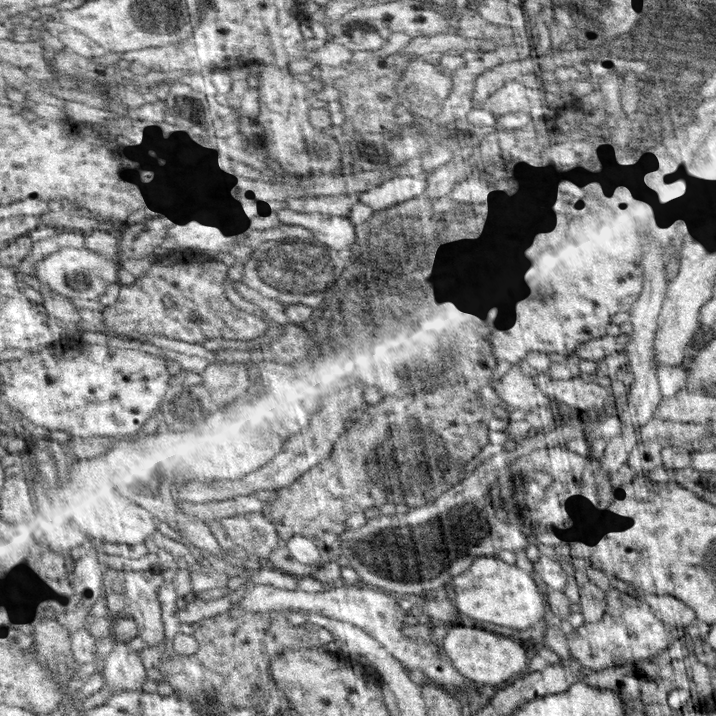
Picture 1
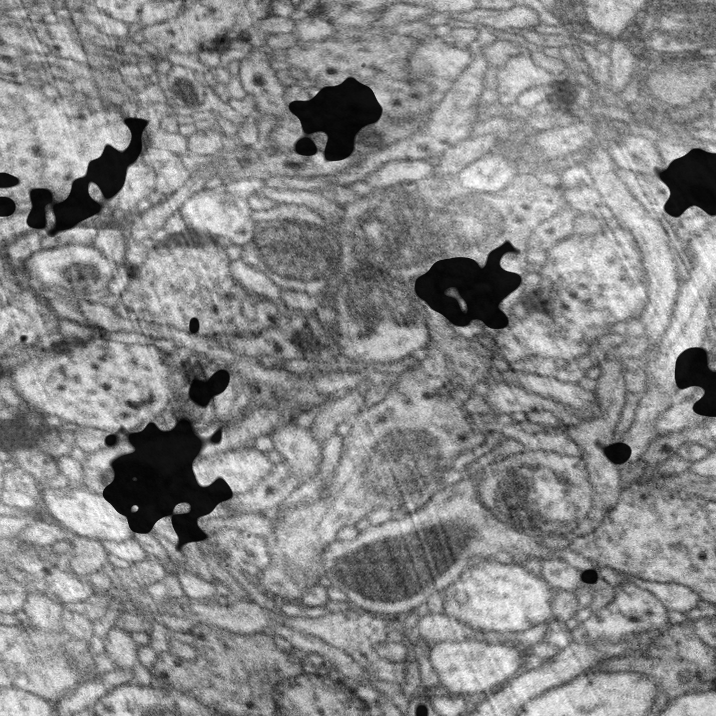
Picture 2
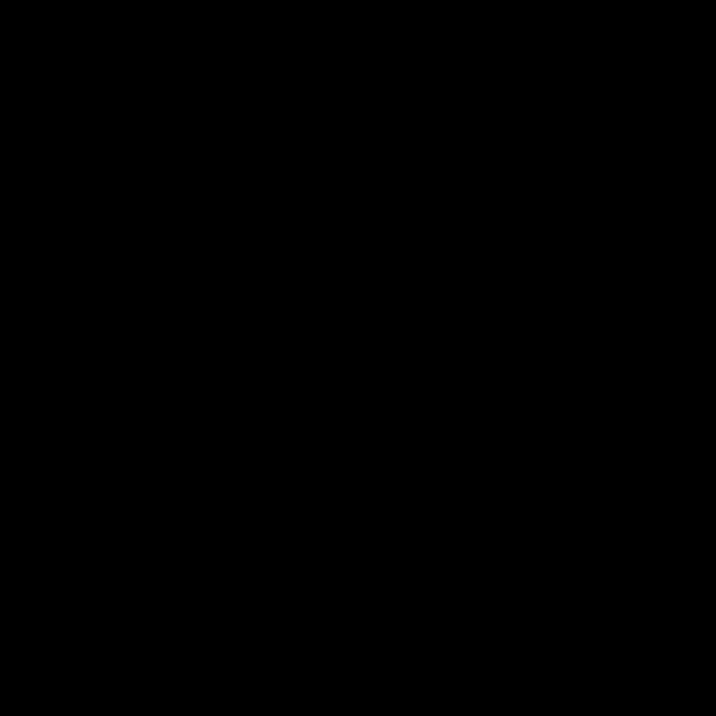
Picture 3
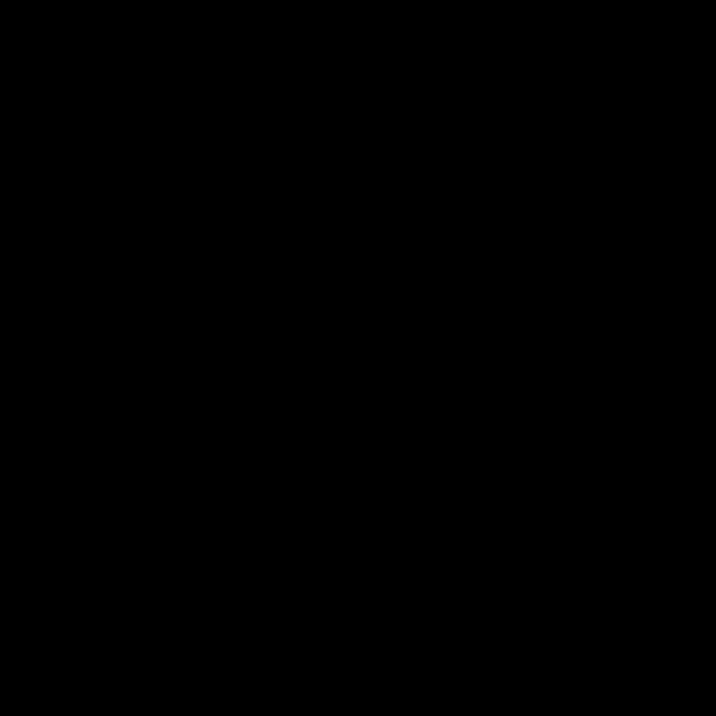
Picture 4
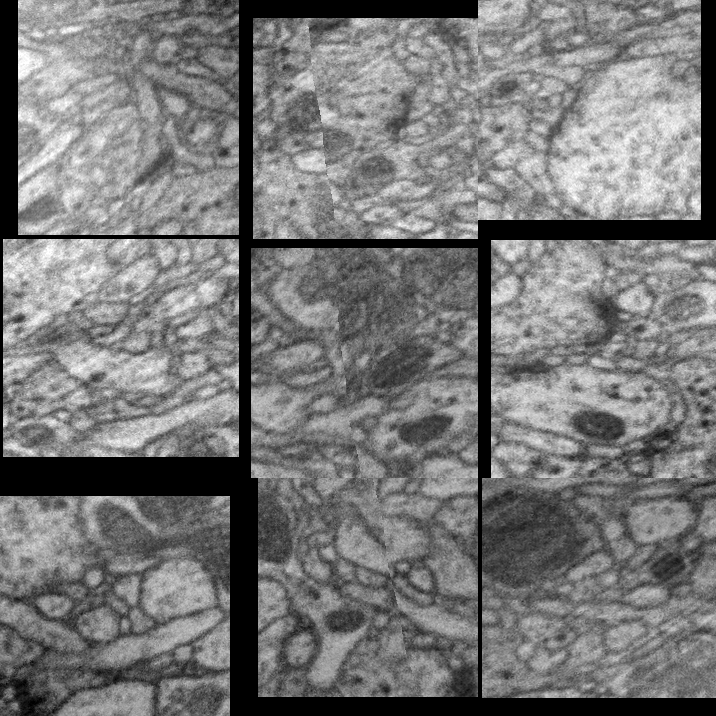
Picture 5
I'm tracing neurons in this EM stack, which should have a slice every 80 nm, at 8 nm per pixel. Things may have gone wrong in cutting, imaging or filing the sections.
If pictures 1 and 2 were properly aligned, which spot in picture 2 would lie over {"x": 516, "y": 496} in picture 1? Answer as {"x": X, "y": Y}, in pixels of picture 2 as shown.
{"x": 519, "y": 494}

